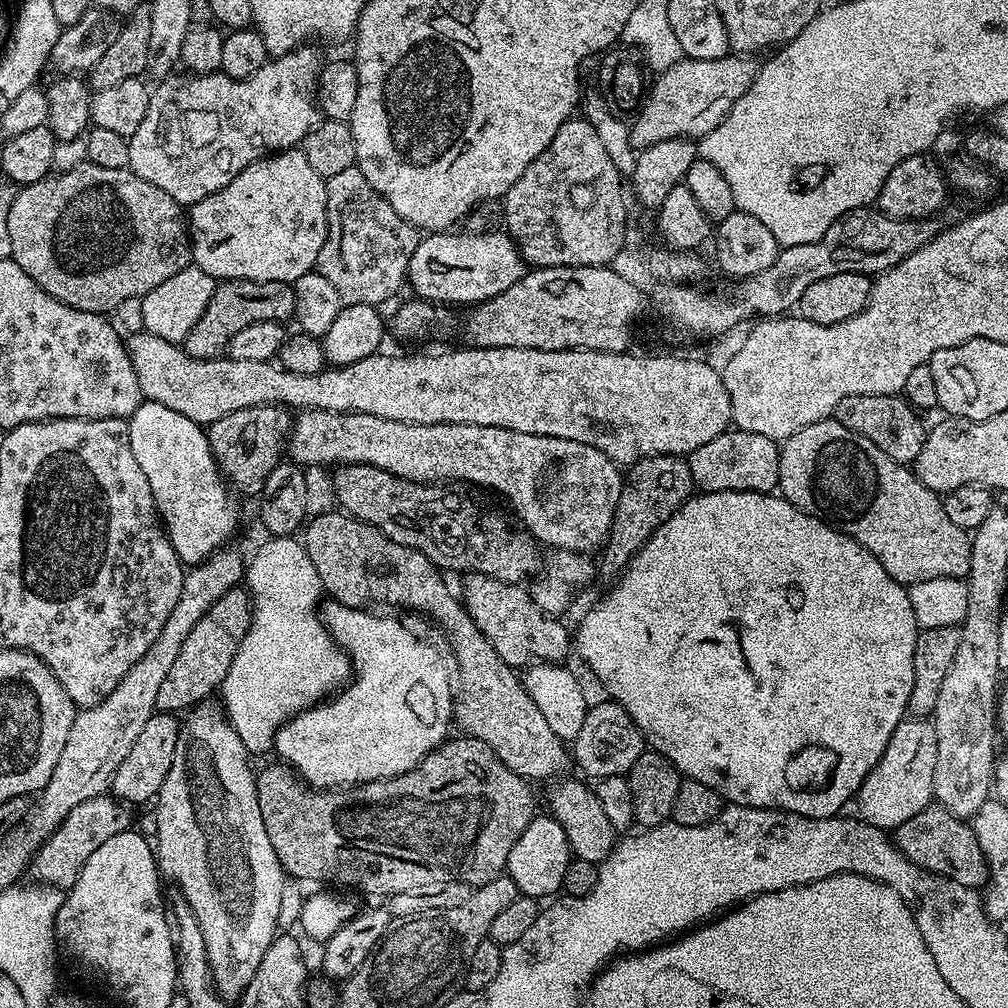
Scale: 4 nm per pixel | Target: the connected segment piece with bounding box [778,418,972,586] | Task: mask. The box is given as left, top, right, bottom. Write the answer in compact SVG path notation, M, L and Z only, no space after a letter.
M834 418L814 422L783 441L778 492L806 514L828 521L833 528L840 529L866 550L870 550L870 554L882 562L882 570L886 570L886 574L890 574L890 578L899 584L907 586L926 582L930 578L958 580L968 575L972 541L965 529L950 522L941 493L925 486L909 465L890 458L890 454L878 450L870 438L862 438L862 434L846 430L846 426Z

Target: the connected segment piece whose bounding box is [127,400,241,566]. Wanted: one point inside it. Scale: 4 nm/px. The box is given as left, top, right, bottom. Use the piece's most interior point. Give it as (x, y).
(198, 511)

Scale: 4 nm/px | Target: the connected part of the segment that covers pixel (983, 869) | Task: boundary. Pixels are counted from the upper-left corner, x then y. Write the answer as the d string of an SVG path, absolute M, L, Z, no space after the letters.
M932 802L914 818L909 818L894 829L894 843L900 853L919 868L927 872L936 872L939 876L950 878L967 888L983 889L988 883L988 867L974 838L974 830L968 820L959 820L950 810Z

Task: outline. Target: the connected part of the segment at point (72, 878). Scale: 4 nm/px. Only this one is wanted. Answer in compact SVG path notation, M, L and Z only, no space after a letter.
M111 795L95 796L82 806L74 806L70 814L50 834L44 845L36 851L32 857L30 872L33 872L35 879L42 884L50 884L54 888L67 890L74 886L82 866L86 866L86 858L102 846L102 842L114 838L114 834L122 834L133 827L132 816L129 805L113 798Z

